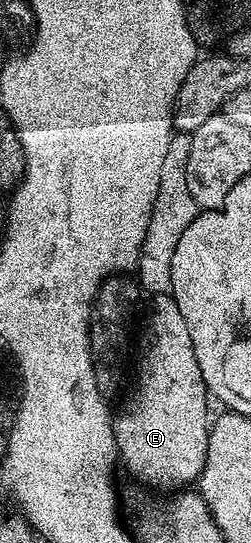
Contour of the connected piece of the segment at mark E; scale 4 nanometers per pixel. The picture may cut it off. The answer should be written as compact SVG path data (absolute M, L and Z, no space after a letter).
M158 294L153 297L154 300L150 304L150 317L146 320L146 329L142 332L142 341L137 341L136 344L136 352L138 348L138 381L134 384L134 393L130 396L130 401L127 402L126 405L122 408L122 413L115 415L113 417L114 421L114 441L116 442L116 446L118 447L117 459L120 461L121 467L122 464L127 468L128 471L131 472L132 475L135 476L136 479L139 480L142 484L147 484L150 488L170 488L166 490L182 490L187 486L193 485L195 481L197 481L198 477L202 475L202 471L204 470L204 458L208 458L208 438L210 437L210 425L212 423L211 416L212 412L209 412L206 409L206 400L208 401L208 385L204 382L204 374L202 373L202 367L200 366L200 362L196 362L196 350L194 349L194 338L188 334L188 322L184 320L184 314L180 314L180 306L176 306L176 302L174 301L174 297L169 294Z

